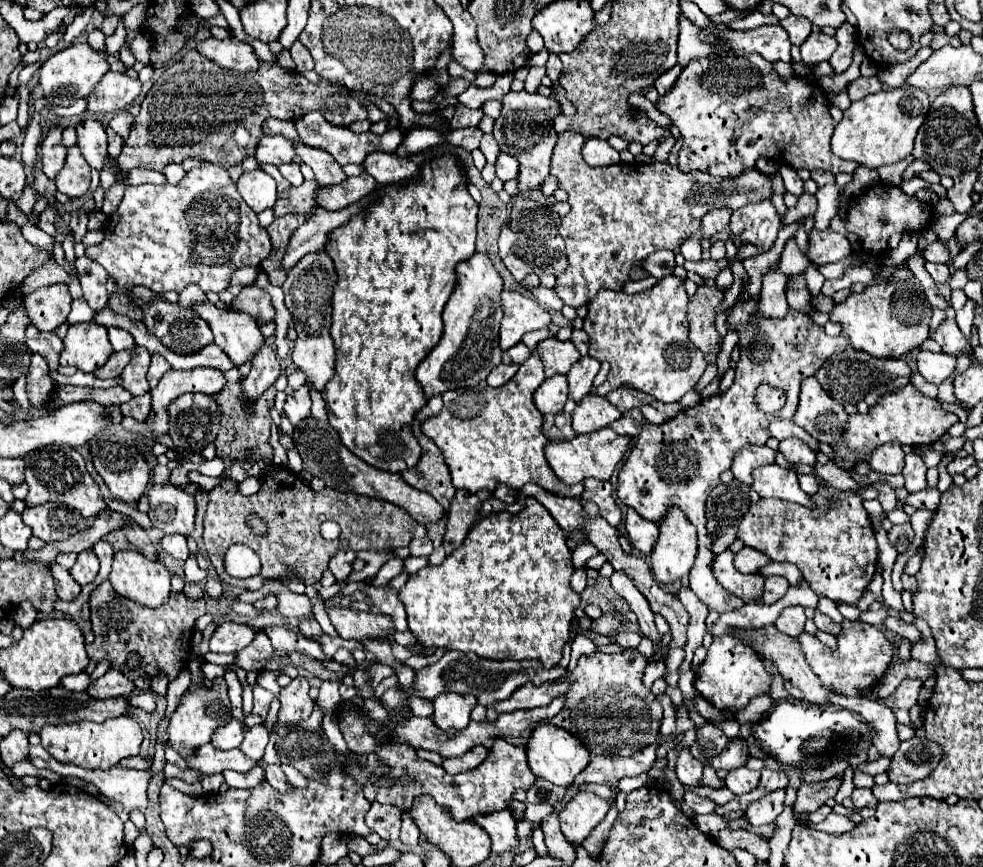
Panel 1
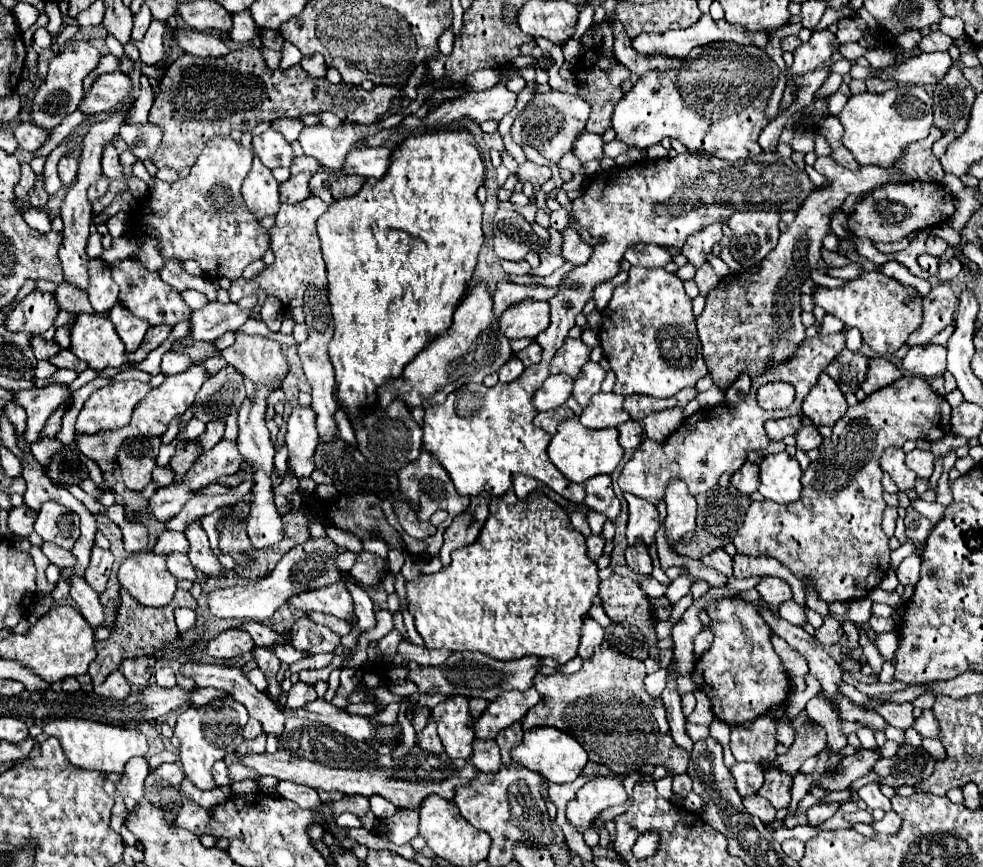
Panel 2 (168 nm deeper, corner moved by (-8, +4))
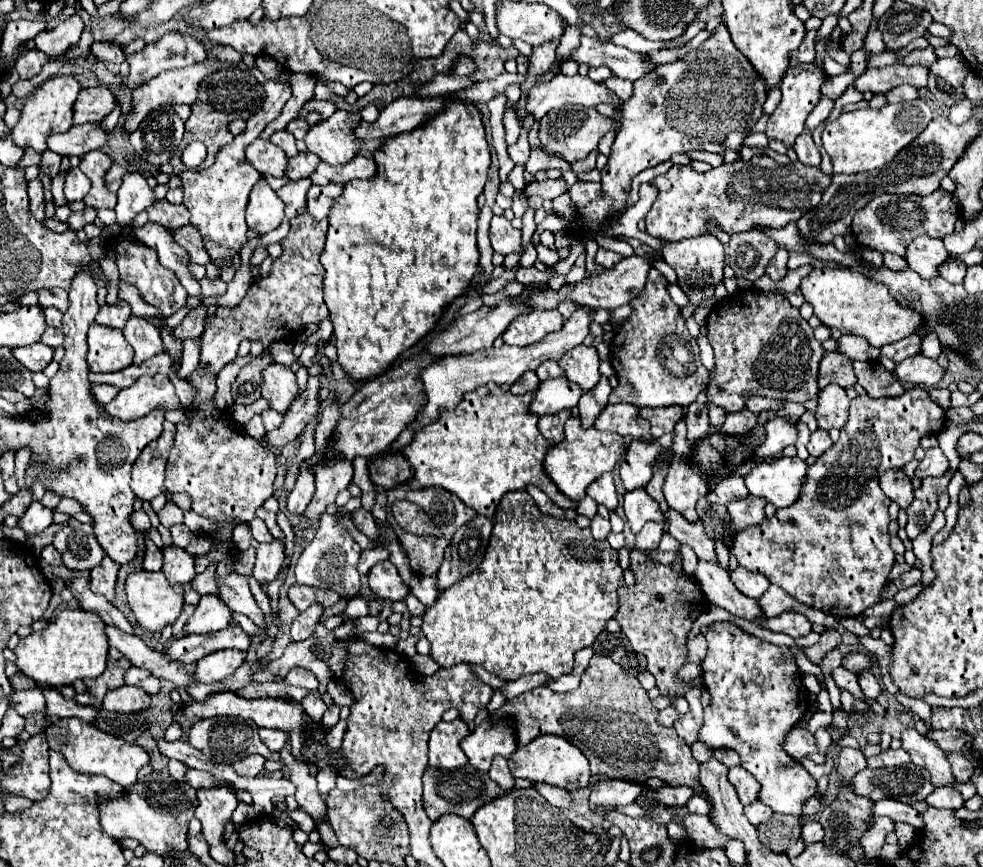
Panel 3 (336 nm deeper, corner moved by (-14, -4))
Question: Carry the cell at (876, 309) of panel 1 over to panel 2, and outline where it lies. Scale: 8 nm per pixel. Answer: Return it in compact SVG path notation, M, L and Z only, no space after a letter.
M872 270L854 280L848 280L840 288L818 286L812 294L814 304L822 306L828 314L840 318L846 326L854 326L862 332L864 342L878 354L894 354L908 336L922 324L922 298L914 288L902 286L896 280Z

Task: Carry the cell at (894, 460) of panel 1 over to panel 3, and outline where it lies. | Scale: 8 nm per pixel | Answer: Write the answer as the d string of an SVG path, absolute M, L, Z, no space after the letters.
M894 468L894 470L886 470L882 474L880 480L880 488L884 490L884 494L890 500L896 500L900 504L900 508L908 508L910 500L914 496L914 488L910 478L904 474L902 468Z

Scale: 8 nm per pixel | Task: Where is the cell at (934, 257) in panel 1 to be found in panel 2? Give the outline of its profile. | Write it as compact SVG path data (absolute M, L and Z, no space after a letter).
M928 236L926 238L926 254L942 256L946 248L948 248L948 244L942 238L938 238L938 236Z

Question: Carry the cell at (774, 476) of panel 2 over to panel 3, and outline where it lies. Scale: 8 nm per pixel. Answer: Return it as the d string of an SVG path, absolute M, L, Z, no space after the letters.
M798 456L766 460L744 478L750 494L766 498L776 508L794 504L806 484L806 462Z

